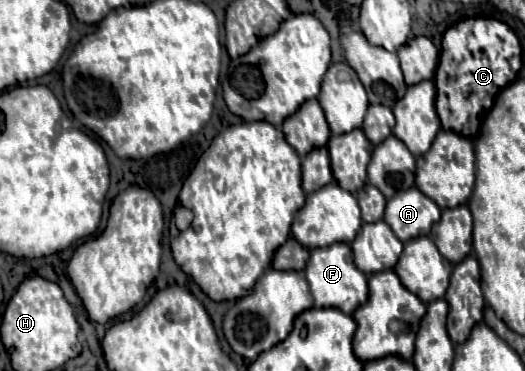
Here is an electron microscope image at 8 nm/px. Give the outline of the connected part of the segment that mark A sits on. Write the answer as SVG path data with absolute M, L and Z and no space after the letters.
M411 187L387 201L383 219L393 233L407 243L419 235L429 235L431 227L441 219L441 209L417 187Z

